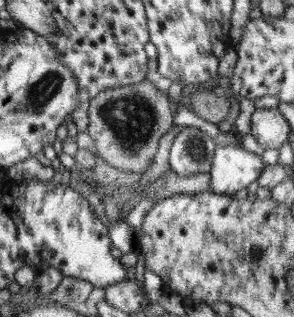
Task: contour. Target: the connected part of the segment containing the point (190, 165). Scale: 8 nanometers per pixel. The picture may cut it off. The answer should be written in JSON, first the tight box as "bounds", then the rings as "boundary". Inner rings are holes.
{"bounds":[170,127,216,176],"boundary":[[[183,127],[171,145],[170,172],[181,176],[209,173],[216,147],[215,139],[203,130]]]}

